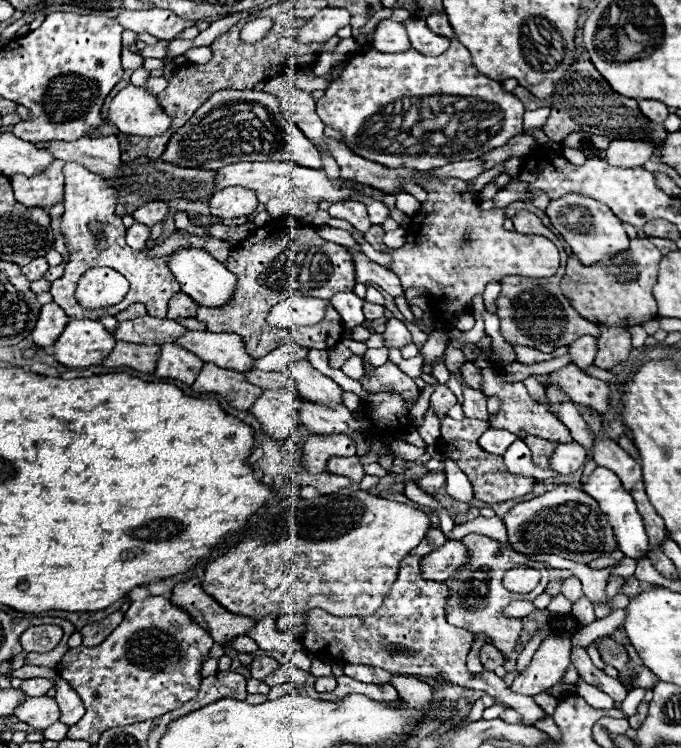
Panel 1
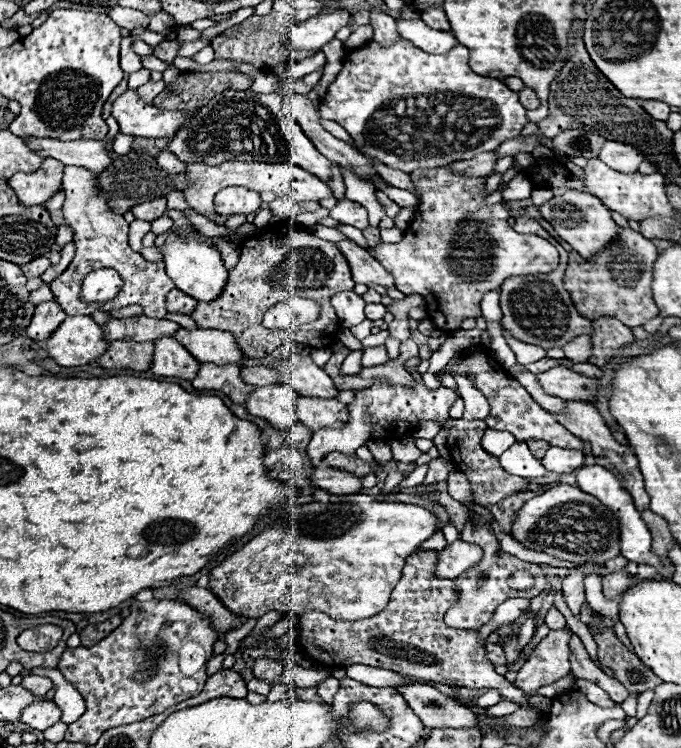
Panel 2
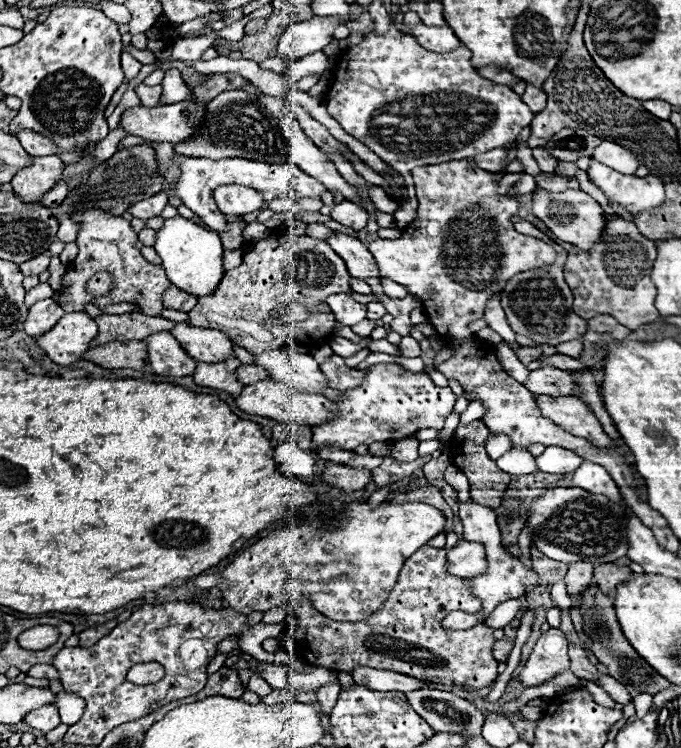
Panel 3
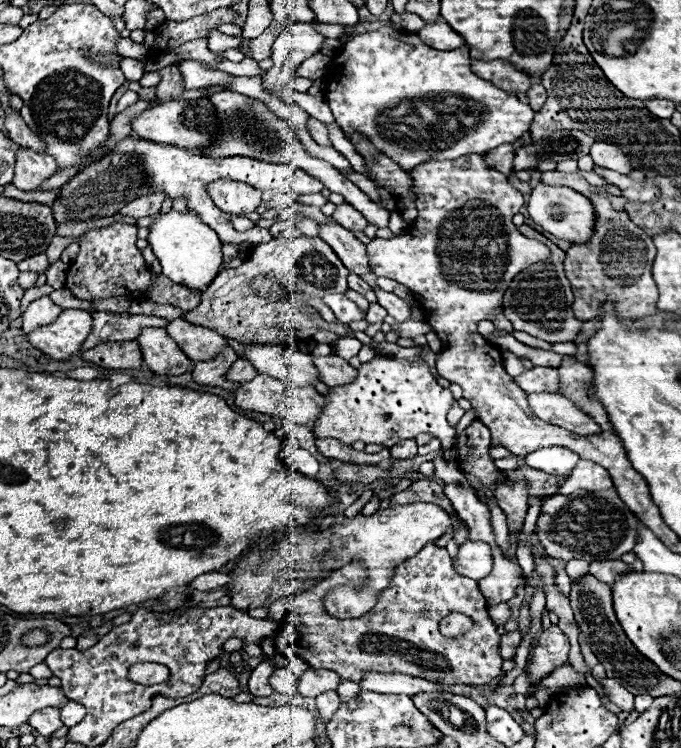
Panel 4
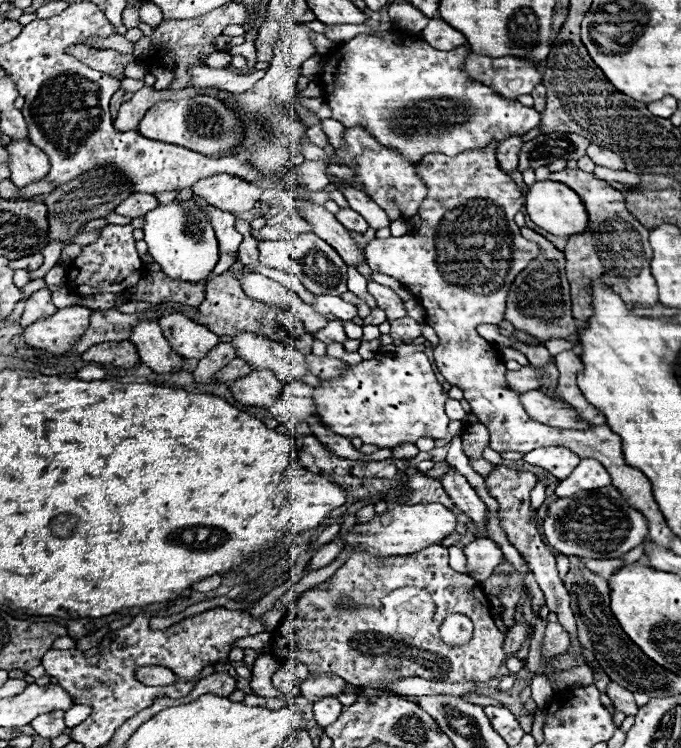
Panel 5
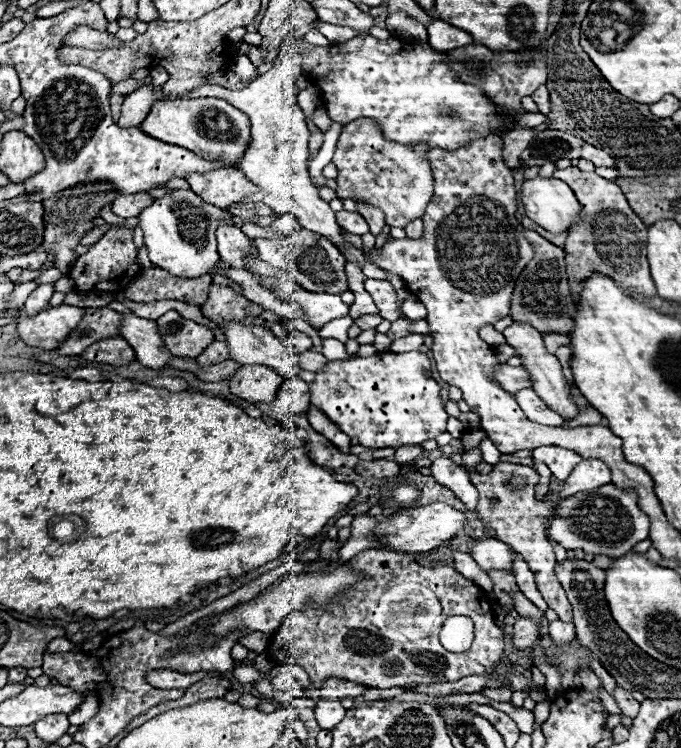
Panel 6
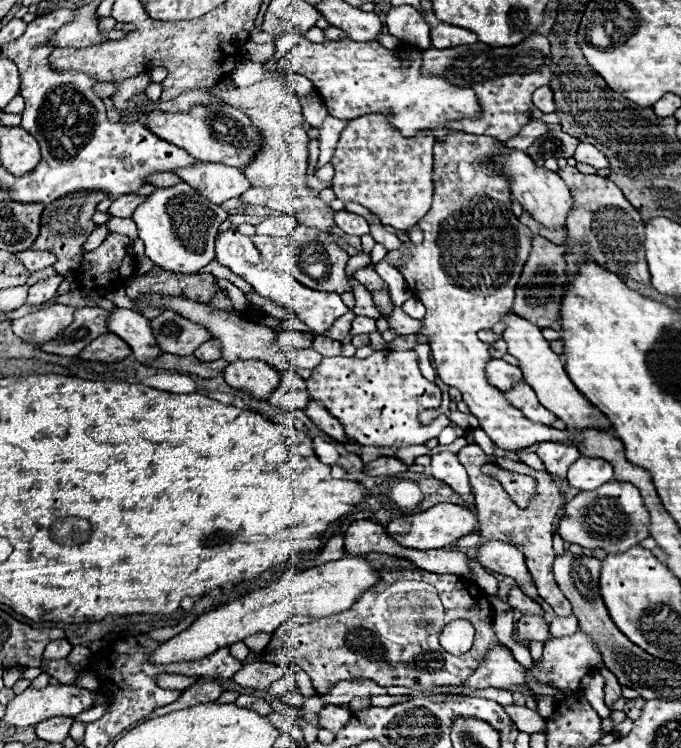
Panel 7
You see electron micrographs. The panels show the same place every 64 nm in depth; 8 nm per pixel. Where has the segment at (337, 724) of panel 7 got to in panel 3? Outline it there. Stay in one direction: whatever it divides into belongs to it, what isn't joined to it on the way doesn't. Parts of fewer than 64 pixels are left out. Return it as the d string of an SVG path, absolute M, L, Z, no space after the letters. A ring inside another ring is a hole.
M334 682L334 684L326 684L326 686L322 686L322 688L316 692L320 710L322 710L324 714L330 714L330 712L332 712L332 708L336 706L338 694L340 694L340 684L338 684L338 682Z

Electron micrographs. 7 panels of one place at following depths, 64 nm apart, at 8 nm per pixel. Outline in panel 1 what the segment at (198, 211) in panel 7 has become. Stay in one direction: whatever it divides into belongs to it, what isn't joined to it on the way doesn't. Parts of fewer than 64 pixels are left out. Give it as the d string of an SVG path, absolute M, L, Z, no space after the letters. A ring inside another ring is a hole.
M188 246L188 248L176 250L170 256L170 272L174 274L174 278L180 284L180 290L184 294L188 294L200 306L208 306L208 308L224 306L236 288L236 276L232 272L228 272L226 266L222 262L218 262L214 256L210 256L210 252L206 252L204 248Z

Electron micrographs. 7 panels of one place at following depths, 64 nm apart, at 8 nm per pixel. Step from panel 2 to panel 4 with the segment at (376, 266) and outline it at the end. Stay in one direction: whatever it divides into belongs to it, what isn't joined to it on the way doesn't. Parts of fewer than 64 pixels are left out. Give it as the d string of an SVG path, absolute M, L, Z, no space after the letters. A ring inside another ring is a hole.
M328 220L326 224L320 224L320 238L332 246L332 250L340 256L340 260L344 262L344 266L350 272L354 272L358 276L372 272L370 264L368 264L366 246L358 238L354 238L350 230L342 228L334 220Z

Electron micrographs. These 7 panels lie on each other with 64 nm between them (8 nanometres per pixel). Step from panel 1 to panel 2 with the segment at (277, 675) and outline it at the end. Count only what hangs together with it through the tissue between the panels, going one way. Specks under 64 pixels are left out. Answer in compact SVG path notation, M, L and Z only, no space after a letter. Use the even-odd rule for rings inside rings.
M284 662L284 672L280 676L280 682L284 684L292 684L294 688L316 688L316 684L320 684L320 680L326 680L330 674L330 670L314 670L314 668L302 668L294 662Z

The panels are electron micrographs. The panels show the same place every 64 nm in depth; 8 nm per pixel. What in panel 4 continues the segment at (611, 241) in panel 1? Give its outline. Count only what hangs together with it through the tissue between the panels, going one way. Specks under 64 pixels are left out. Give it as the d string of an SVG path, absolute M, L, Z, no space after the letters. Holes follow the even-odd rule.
M536 184L532 188L532 196L530 196L526 206L528 206L530 218L536 224L540 224L544 230L548 230L550 234L560 238L560 240L586 242L594 232L594 208L592 208L592 202L586 196L582 196L580 192L574 192L572 188Z

